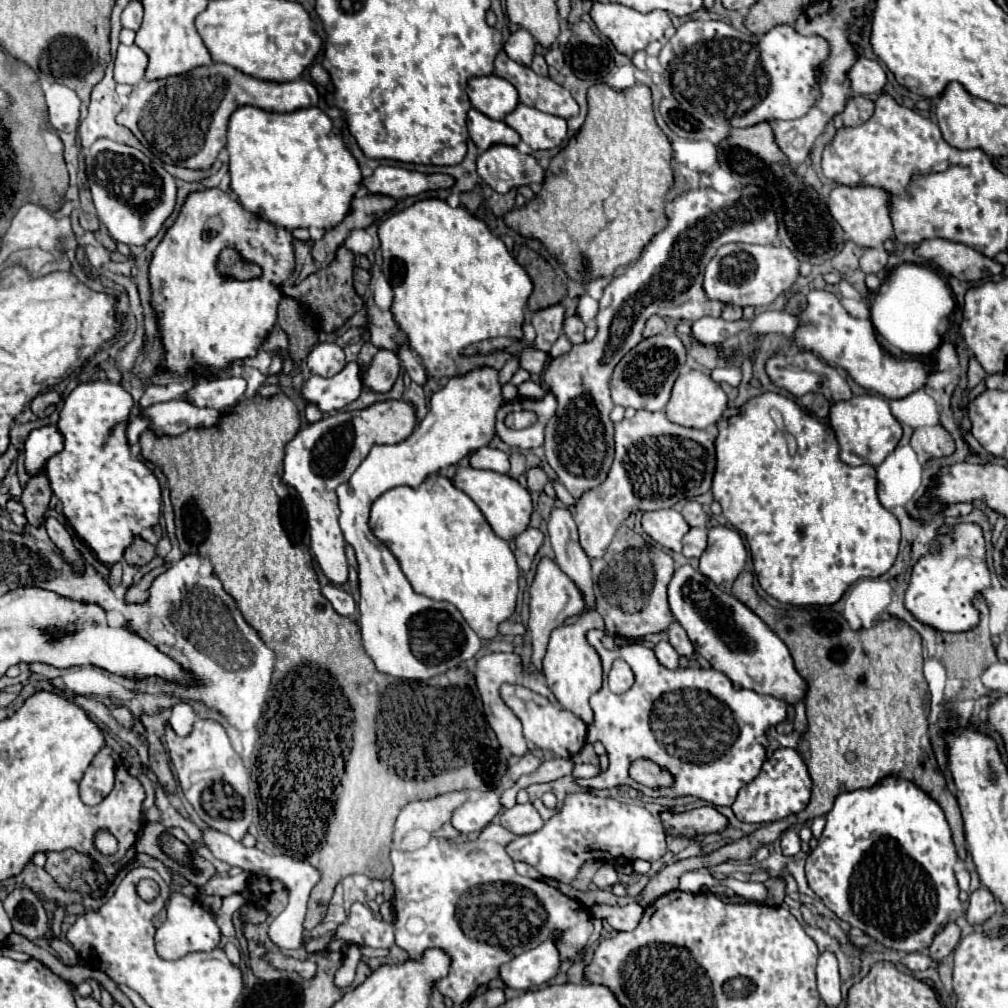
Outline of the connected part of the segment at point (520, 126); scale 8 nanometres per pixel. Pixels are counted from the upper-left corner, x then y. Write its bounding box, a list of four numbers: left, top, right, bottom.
[505,104,567,150]

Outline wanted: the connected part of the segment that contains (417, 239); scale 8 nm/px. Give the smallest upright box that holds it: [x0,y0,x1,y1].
[379,200,531,380]

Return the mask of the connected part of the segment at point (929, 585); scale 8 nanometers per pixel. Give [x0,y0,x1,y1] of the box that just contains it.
[905,522,991,632]

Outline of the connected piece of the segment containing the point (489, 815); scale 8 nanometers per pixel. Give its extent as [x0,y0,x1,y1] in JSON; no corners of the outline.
[451,794,501,834]

